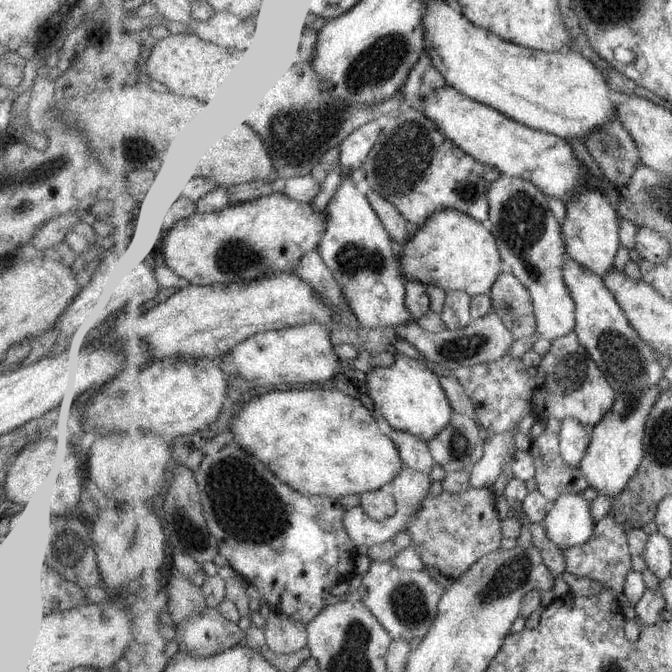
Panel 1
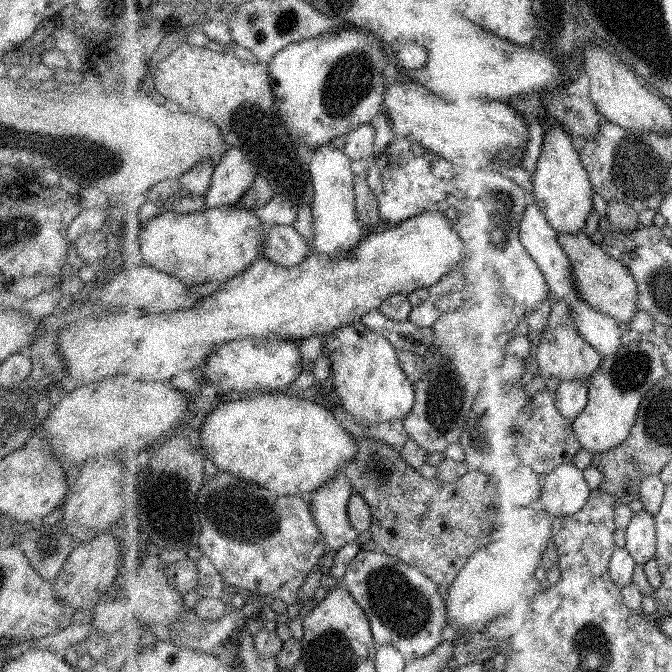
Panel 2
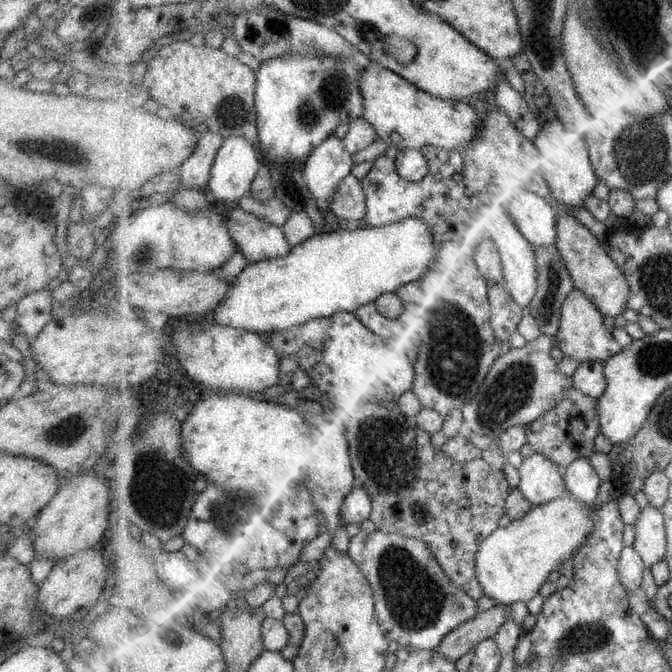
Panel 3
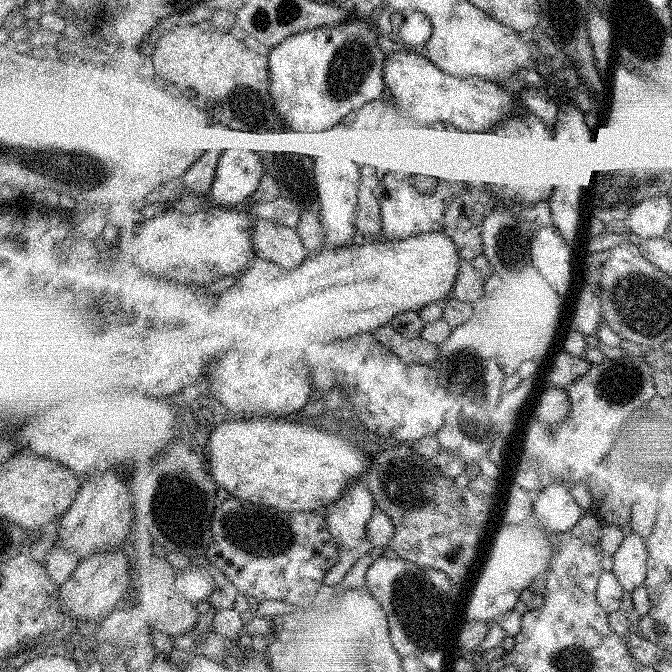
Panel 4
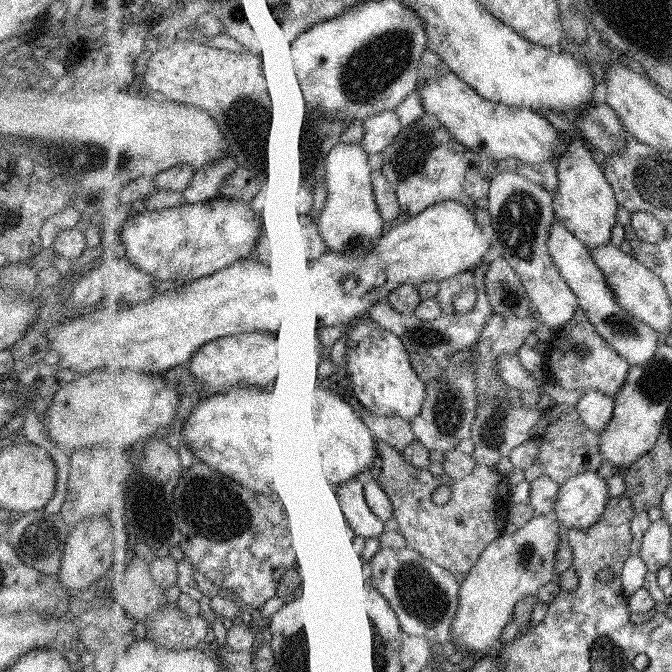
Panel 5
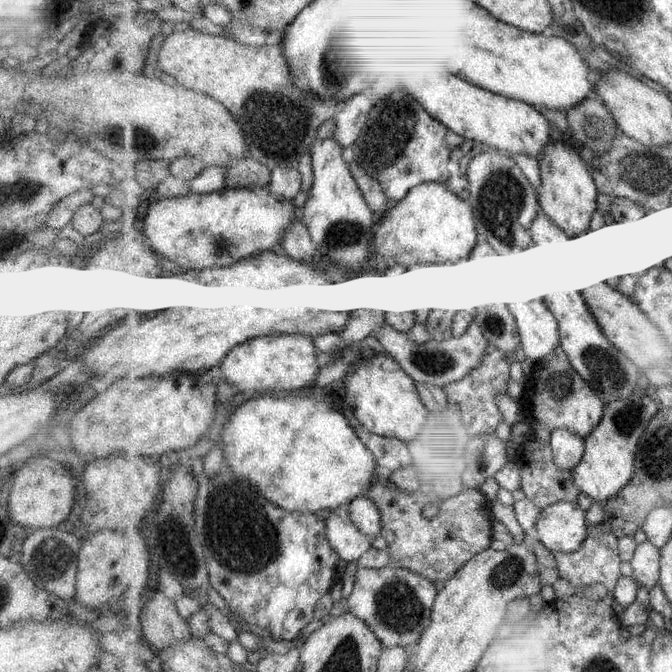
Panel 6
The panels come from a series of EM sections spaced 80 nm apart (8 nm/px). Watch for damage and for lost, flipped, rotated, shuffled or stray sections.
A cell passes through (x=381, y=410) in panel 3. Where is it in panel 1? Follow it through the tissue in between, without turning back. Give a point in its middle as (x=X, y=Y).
(x=455, y=532)

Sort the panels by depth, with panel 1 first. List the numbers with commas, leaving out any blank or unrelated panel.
1, 6, 5, 2, 4, 3

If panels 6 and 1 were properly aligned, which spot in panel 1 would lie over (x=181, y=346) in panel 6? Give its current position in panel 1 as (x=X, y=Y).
(x=183, y=337)

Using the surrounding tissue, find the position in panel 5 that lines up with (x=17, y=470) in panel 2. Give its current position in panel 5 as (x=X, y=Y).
(x=5, y=465)

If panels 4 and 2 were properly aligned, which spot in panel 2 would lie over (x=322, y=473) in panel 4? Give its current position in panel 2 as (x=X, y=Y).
(x=303, y=451)

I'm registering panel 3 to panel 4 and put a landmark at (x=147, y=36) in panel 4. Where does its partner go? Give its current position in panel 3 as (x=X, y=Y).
(x=140, y=60)

